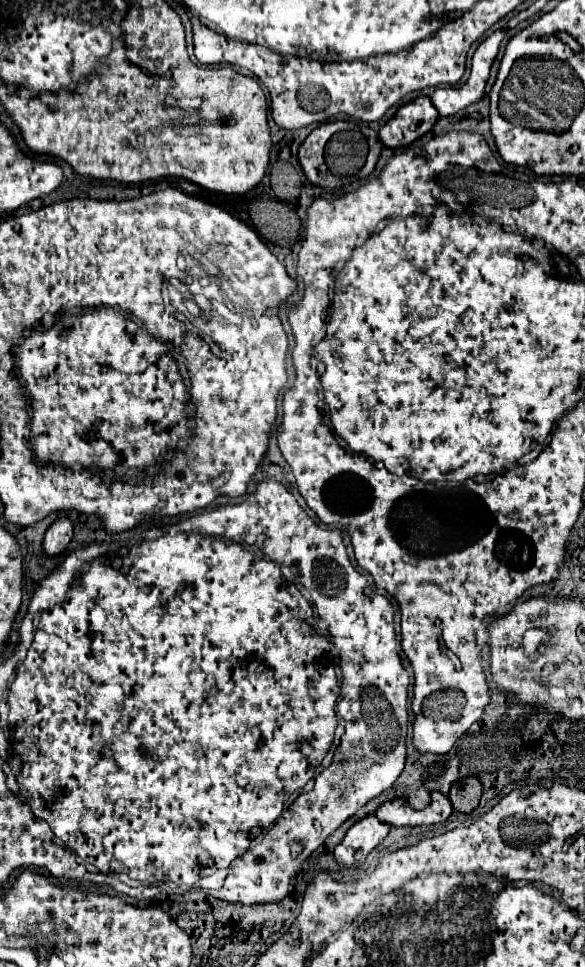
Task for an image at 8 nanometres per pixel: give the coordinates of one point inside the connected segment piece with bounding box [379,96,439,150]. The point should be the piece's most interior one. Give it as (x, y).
(413, 120)

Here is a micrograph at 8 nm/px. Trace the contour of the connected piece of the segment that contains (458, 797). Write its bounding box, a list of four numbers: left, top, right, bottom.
[449,778,481,814]

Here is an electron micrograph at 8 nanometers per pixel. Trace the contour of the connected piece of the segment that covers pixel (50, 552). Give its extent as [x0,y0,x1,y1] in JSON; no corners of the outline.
[43,518,73,556]

